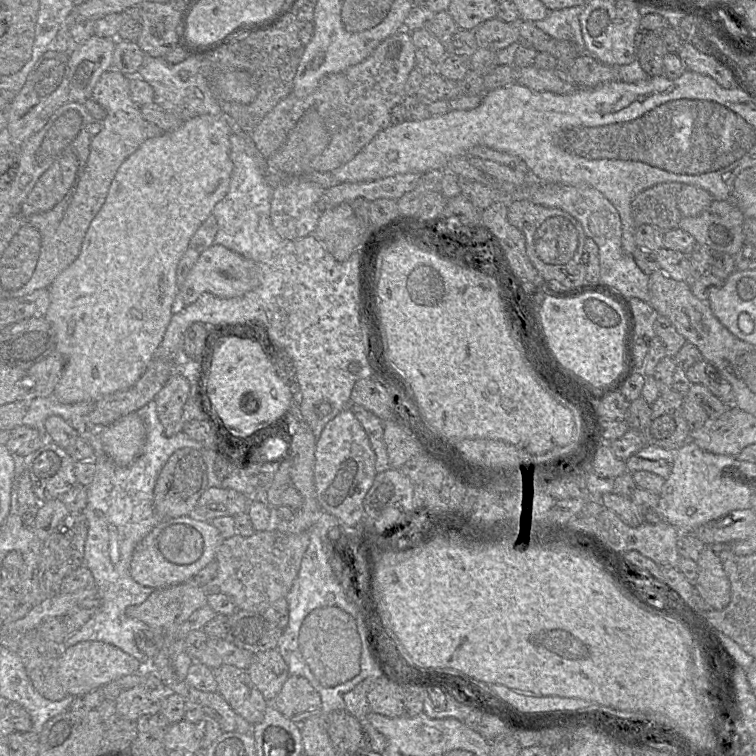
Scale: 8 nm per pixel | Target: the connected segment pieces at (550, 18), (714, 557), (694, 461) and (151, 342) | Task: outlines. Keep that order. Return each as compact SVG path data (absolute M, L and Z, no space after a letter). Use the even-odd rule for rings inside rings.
M584 5L550 10L546 18L533 23L537 28L557 40L573 42L580 54L588 54L583 41L579 20L583 9Z
M705 547L696 563L698 576L695 590L711 608L724 609L730 602L731 584L719 555L711 547Z
M693 441L686 442L675 451L672 471L665 479L660 493L663 521L675 526L681 533L688 533L733 510L751 508L755 489L738 480L737 476L747 479L736 468L739 465L742 463L736 457L713 454L700 449ZM728 466L730 470L725 475L722 471Z
M200 115L182 122L175 130L164 132L162 135L146 139L140 147L131 154L118 168L110 185L108 195L99 212L92 220L84 237L81 251L77 259L60 273L48 287L50 305L44 315L51 323L56 339L56 353L64 360L62 376L52 396L64 404L80 402L95 402L105 395L132 387L144 374L155 357L155 351L162 342L163 336L170 323L171 317L179 306L177 266L182 256L189 248L191 237L200 225L212 214L215 205L228 193L233 162L230 158L230 136L234 132L236 122L225 115Z

